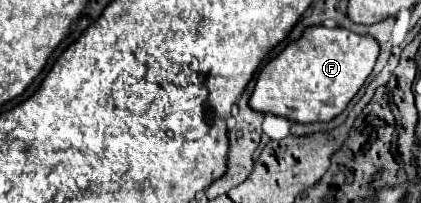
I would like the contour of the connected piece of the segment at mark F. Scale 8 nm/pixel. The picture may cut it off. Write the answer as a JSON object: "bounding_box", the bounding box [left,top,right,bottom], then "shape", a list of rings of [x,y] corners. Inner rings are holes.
{"bounding_box":[249,25,379,123],"shape":[[[313,25],[303,31],[303,35],[287,45],[275,59],[271,59],[257,77],[253,95],[249,99],[249,107],[261,113],[273,113],[287,117],[289,121],[297,123],[313,123],[313,121],[331,121],[337,117],[347,103],[357,95],[369,73],[373,71],[373,65],[379,57],[379,45],[369,35],[357,35],[343,27],[327,29],[323,25]]]}

